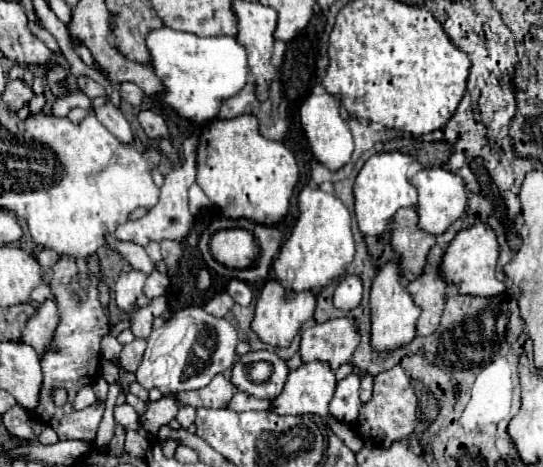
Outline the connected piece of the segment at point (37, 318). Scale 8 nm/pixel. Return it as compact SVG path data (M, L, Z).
M43 301L37 307L37 315L33 315L33 319L25 323L21 339L41 355L43 351L49 349L49 341L55 333L57 323L59 323L59 313L55 301Z

